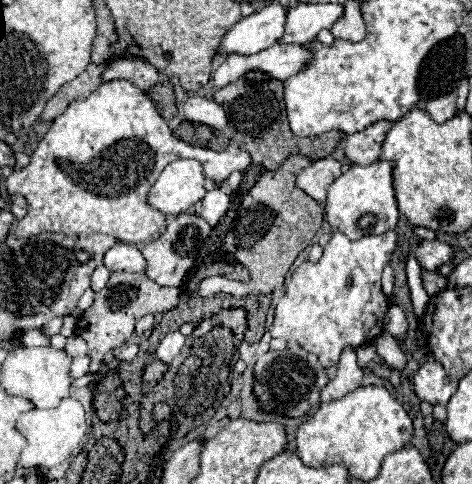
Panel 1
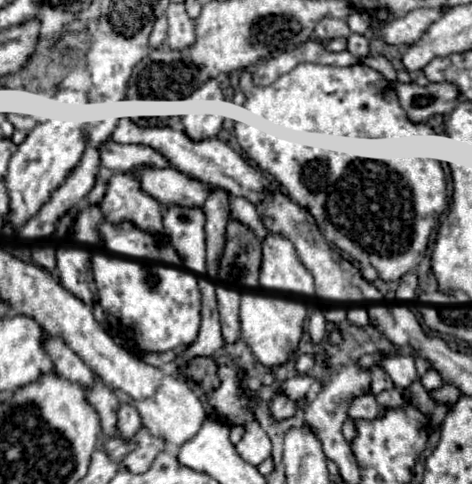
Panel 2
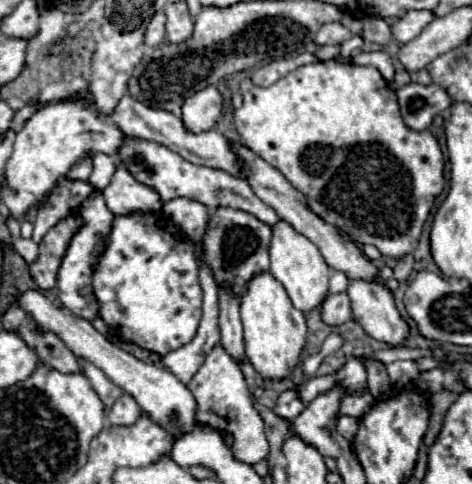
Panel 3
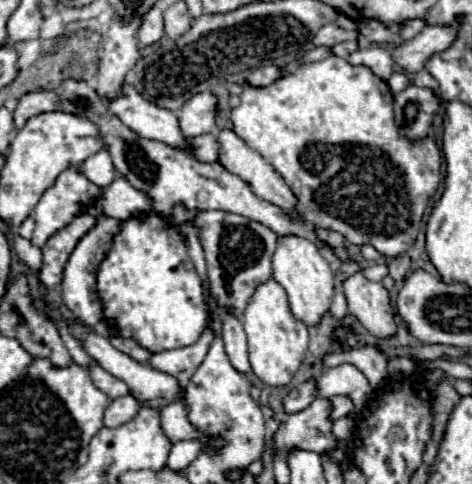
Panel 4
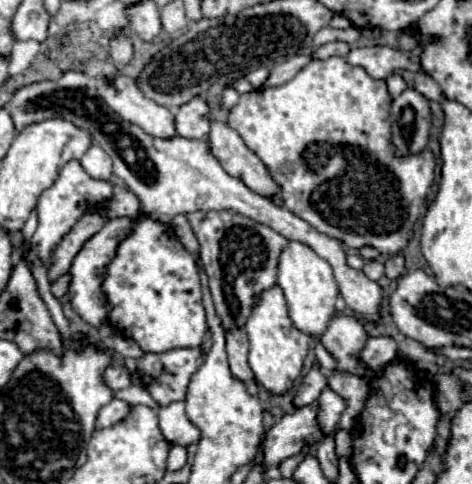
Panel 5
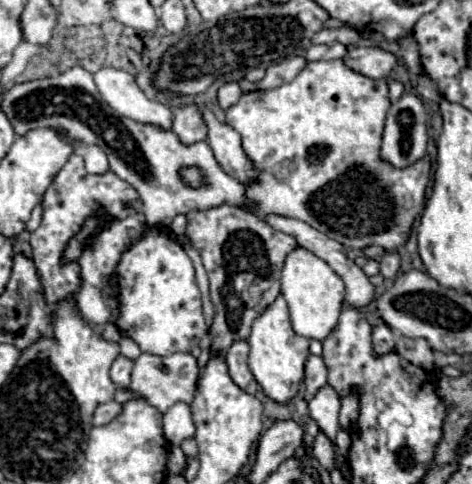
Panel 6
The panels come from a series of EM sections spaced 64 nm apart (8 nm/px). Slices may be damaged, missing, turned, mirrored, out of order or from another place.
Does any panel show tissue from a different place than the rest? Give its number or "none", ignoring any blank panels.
1

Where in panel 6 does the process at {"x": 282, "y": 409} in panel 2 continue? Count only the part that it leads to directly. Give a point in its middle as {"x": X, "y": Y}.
{"x": 316, "y": 373}

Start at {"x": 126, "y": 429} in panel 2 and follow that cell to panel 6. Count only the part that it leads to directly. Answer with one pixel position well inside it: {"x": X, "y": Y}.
{"x": 105, "y": 413}

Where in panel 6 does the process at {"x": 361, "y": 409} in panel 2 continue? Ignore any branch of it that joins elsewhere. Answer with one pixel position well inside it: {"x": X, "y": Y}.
{"x": 324, "y": 409}

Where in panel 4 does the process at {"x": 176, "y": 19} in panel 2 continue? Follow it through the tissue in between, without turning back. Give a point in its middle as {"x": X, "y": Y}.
{"x": 178, "y": 22}

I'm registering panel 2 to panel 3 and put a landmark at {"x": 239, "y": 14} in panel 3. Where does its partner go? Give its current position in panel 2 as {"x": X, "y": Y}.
{"x": 239, "y": 11}

